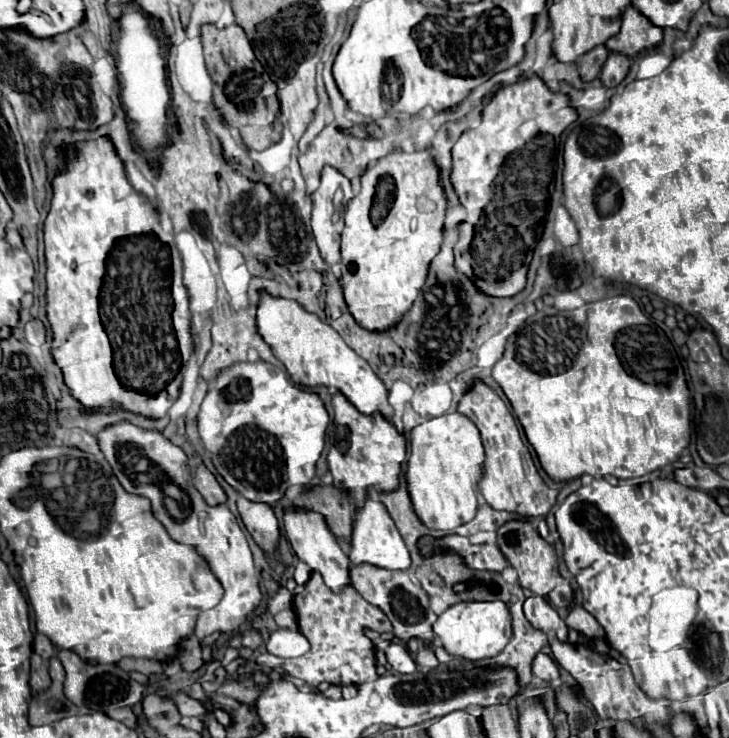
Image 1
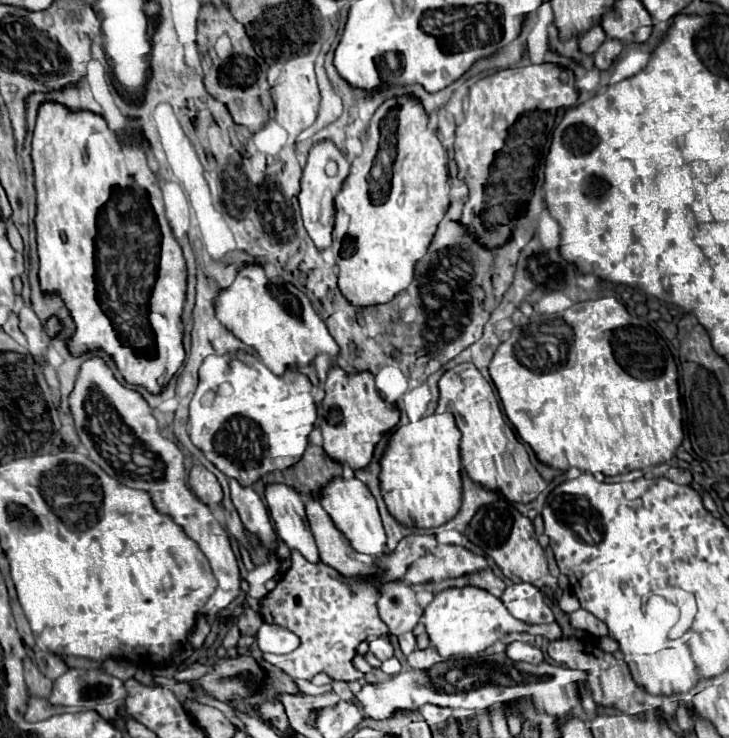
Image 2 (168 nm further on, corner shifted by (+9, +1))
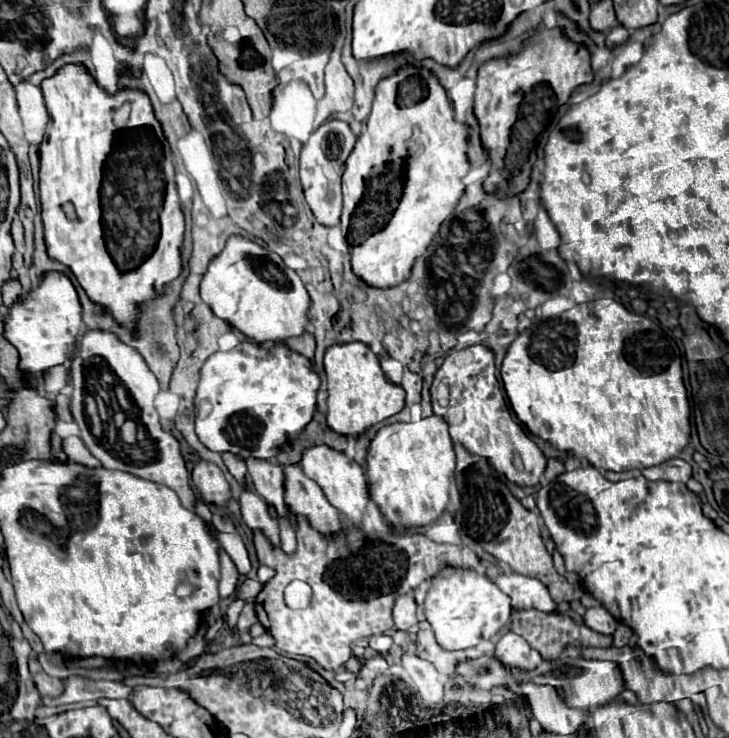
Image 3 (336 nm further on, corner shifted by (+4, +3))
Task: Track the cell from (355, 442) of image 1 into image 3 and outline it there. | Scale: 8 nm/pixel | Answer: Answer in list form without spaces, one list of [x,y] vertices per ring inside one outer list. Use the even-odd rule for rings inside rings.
[[[361,341],[345,345],[331,345],[325,351],[325,373],[327,373],[327,423],[341,435],[361,435],[373,423],[379,423],[405,405],[405,391],[401,385],[391,383],[379,363],[379,357]]]

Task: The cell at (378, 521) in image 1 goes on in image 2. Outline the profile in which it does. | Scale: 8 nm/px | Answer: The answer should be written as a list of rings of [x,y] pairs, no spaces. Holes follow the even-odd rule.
[[[342,477],[334,479],[328,487],[322,489],[322,507],[332,517],[334,525],[344,533],[344,537],[350,541],[350,547],[358,553],[366,555],[384,555],[386,553],[386,531],[382,527],[382,519],[378,513],[378,505],[374,495],[368,491],[368,487],[358,481],[356,477],[346,481]]]

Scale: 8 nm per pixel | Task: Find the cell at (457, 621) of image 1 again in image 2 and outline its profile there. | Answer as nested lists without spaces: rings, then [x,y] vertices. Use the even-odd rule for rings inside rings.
[[[462,587],[462,589],[444,589],[440,591],[434,601],[424,609],[424,625],[426,633],[430,637],[430,643],[436,647],[436,651],[442,657],[472,657],[476,653],[486,651],[490,645],[500,641],[508,633],[522,633],[528,631],[532,635],[542,635],[550,641],[562,637],[562,629],[558,623],[550,625],[528,625],[524,621],[518,621],[510,615],[510,611],[504,607],[504,603],[494,597],[492,593],[476,587]]]

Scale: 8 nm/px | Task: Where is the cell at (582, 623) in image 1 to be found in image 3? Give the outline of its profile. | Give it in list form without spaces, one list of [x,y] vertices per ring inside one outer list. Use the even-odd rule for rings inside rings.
[[[591,607],[585,613],[585,625],[597,633],[611,635],[617,629],[617,619],[605,607]]]

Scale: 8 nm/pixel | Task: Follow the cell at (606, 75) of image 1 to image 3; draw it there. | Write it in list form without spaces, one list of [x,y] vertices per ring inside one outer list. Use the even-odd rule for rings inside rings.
[[[617,25],[617,27],[613,27],[613,29],[607,33],[607,47],[613,49],[613,47],[617,47],[617,45],[623,45],[623,43],[627,41],[627,37],[629,37],[629,31],[627,31],[623,25]]]

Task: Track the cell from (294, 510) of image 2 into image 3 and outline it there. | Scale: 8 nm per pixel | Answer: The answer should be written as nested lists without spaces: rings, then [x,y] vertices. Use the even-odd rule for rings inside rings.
[[[247,459],[247,469],[253,479],[255,491],[259,491],[259,495],[267,503],[275,505],[275,509],[281,517],[287,517],[289,513],[283,503],[283,471],[281,471],[281,467],[273,461],[265,461],[265,459]]]

